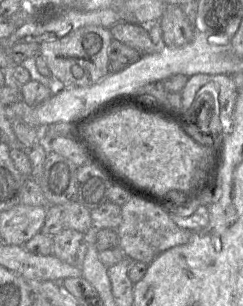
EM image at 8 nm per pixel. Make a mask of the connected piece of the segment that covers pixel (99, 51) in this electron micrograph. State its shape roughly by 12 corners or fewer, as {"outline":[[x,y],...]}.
{"outline":[[109,29],[39,44],[55,87],[109,74]]}

